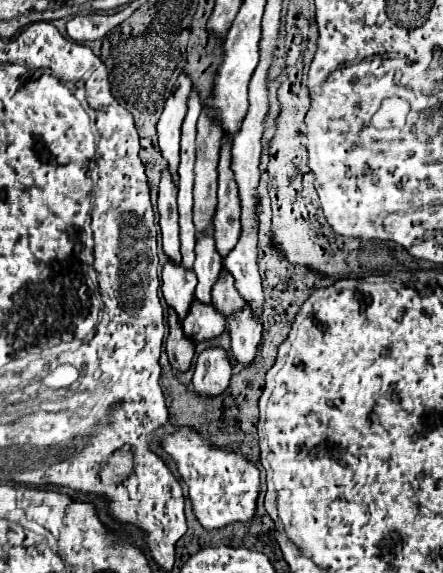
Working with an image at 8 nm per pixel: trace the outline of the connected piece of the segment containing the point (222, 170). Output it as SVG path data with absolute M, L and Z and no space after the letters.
M222 138L218 164L218 208L214 214L214 238L222 258L232 250L240 238L240 196L232 172L232 138Z

